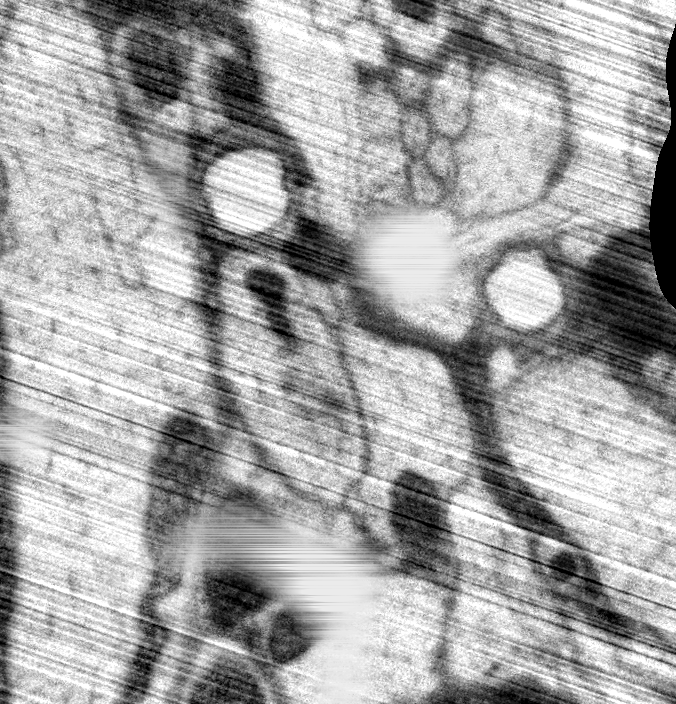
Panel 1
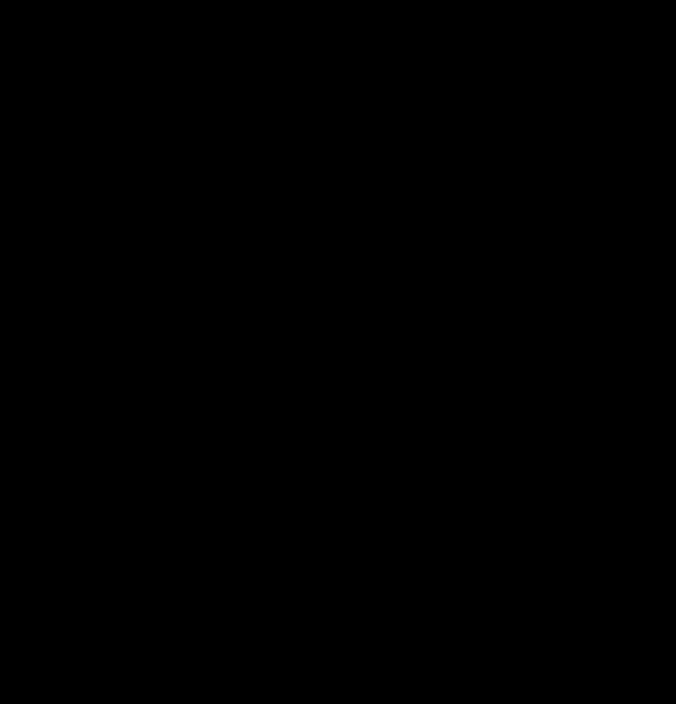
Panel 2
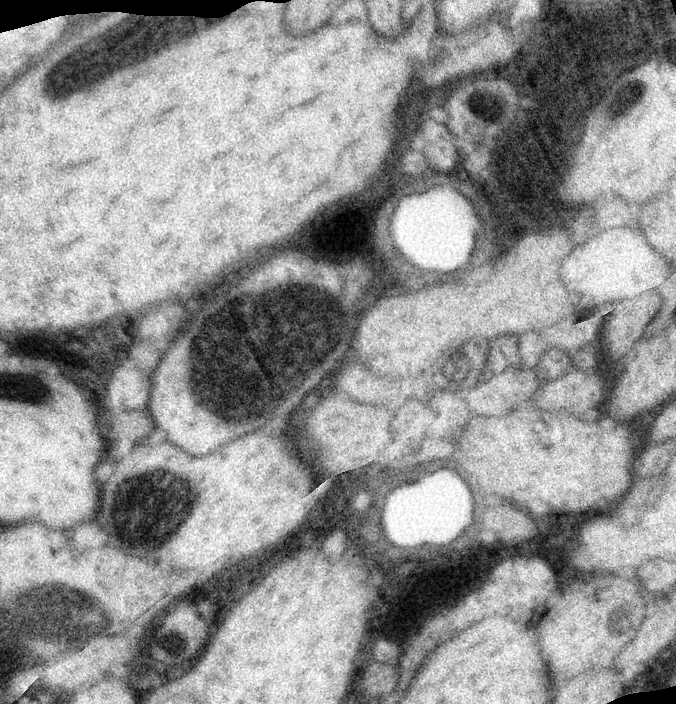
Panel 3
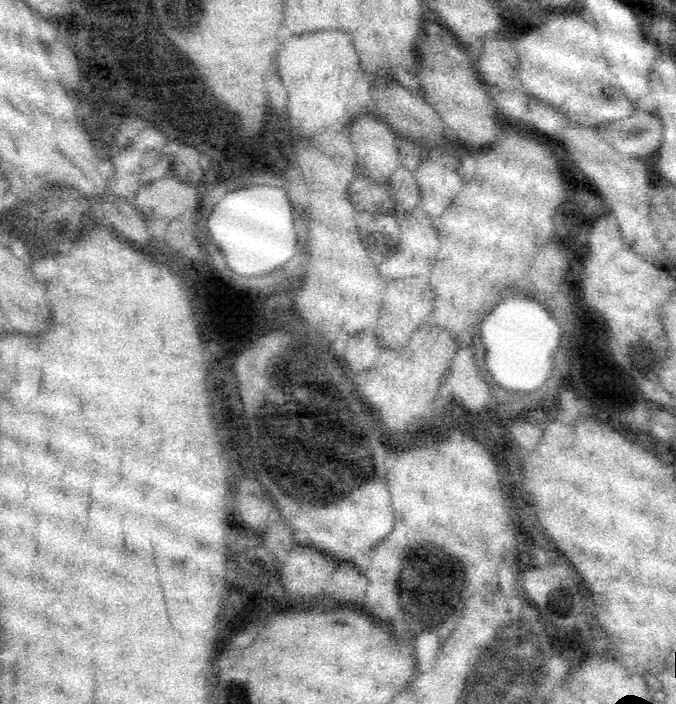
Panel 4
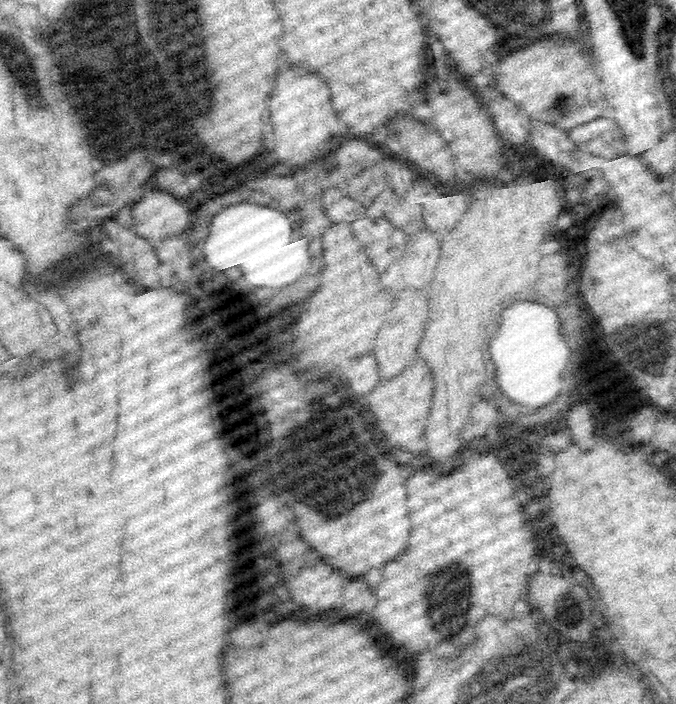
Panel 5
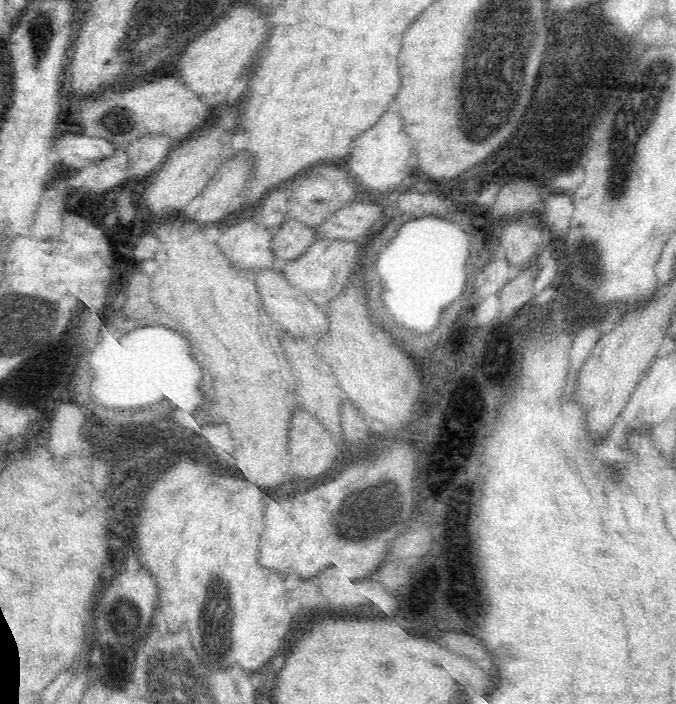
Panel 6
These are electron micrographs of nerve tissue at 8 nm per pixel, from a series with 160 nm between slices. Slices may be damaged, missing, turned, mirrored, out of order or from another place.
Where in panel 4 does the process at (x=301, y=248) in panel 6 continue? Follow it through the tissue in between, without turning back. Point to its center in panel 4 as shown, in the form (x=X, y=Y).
(x=404, y=181)

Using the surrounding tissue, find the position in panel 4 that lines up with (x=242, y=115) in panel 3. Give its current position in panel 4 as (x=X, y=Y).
(x=90, y=363)

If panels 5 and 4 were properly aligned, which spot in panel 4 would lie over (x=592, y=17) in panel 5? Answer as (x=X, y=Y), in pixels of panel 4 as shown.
(x=602, y=14)

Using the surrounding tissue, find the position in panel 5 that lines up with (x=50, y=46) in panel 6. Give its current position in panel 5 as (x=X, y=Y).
(x=617, y=28)

